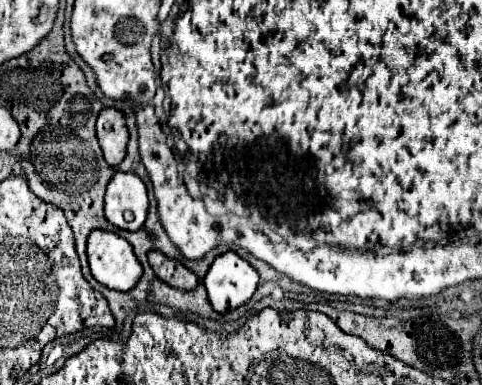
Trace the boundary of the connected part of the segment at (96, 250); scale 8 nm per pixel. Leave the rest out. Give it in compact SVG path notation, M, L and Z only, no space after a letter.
M91 231L87 255L93 277L115 291L133 289L143 273L131 243L111 231Z

